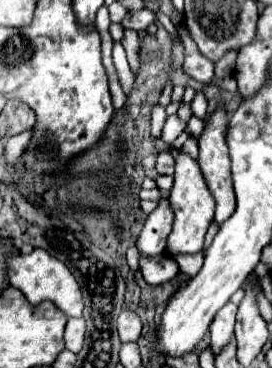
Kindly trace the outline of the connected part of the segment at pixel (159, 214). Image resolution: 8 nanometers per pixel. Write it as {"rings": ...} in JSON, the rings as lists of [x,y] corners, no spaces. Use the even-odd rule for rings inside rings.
{"rings":[[[161,192],[159,206],[147,216],[145,226],[137,238],[137,250],[141,258],[159,256],[165,252],[165,242],[171,232],[171,224],[173,224],[173,212],[169,212],[167,192]]]}

